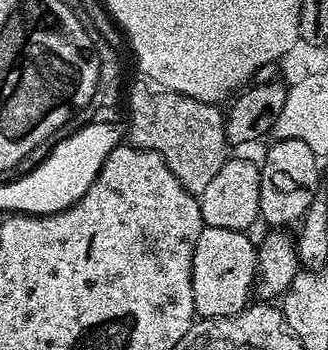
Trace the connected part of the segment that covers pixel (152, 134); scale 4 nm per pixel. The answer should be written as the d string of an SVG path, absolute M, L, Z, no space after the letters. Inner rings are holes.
M143 76L137 79L126 90L129 118L126 123L127 141L139 150L158 152L158 156L166 160L166 168L174 172L178 184L182 184L188 194L199 196L230 158L230 143L224 131L225 111L215 102L194 100Z

